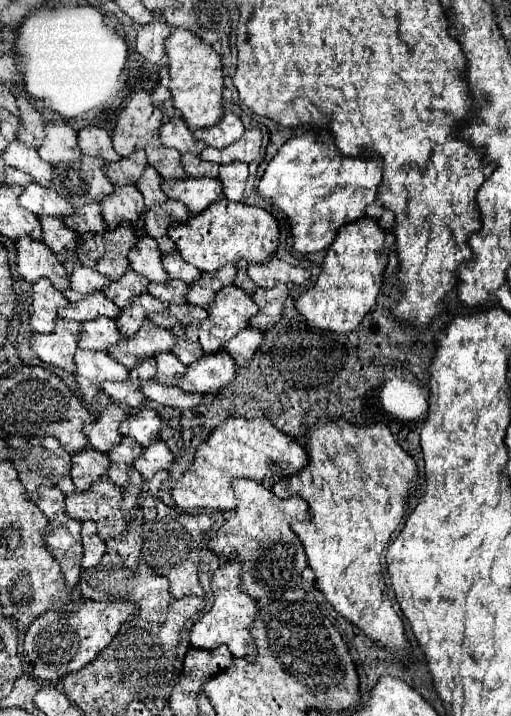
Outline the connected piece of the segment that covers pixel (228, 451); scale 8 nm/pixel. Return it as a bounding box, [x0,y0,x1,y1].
[171,416,307,510]

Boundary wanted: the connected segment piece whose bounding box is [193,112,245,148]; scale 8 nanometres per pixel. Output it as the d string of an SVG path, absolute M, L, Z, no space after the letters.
M225 112L223 118L221 118L215 126L195 130L193 136L195 136L197 140L203 140L207 146L225 148L225 146L233 144L235 140L239 140L243 132L245 132L245 128L243 128L239 116L233 114L233 112Z

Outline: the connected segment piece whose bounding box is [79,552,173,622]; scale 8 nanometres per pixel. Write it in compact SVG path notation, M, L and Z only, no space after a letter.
M105 552L105 556L101 558L101 564L97 564L97 568L81 570L79 588L81 588L81 594L89 600L135 602L135 604L139 604L141 616L147 618L149 622L165 622L167 606L173 600L173 596L169 594L169 580L165 576L155 574L145 562L141 562L137 572L133 572L123 564L123 560L115 552Z

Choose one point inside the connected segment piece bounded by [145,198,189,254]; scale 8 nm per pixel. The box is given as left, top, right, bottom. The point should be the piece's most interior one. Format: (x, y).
(157, 219)

